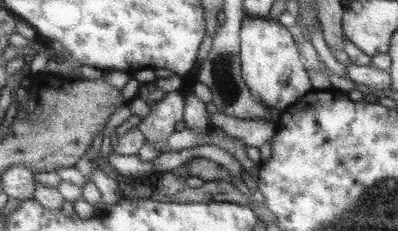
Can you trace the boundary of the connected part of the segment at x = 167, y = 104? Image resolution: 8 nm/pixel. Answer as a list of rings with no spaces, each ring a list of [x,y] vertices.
[[[179,91],[166,93],[162,99],[150,102],[150,110],[146,118],[137,124],[150,148],[166,151],[168,136],[174,132],[174,124],[183,120],[184,98]]]

